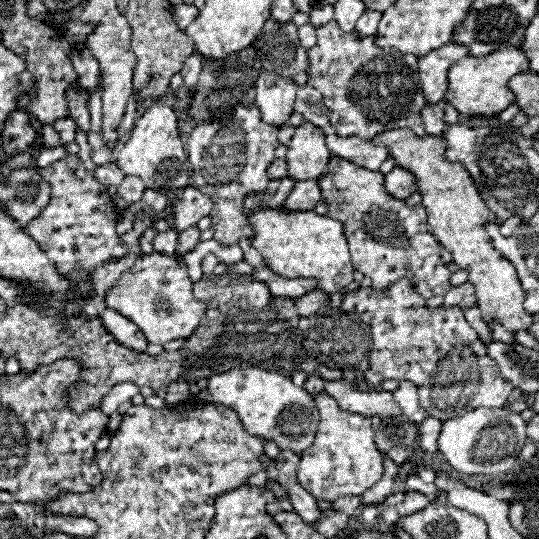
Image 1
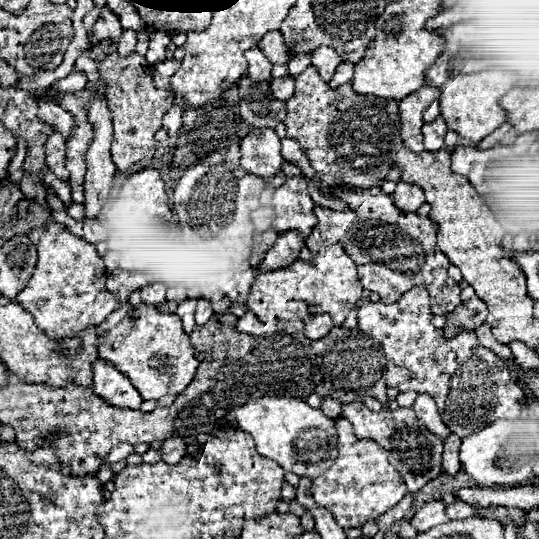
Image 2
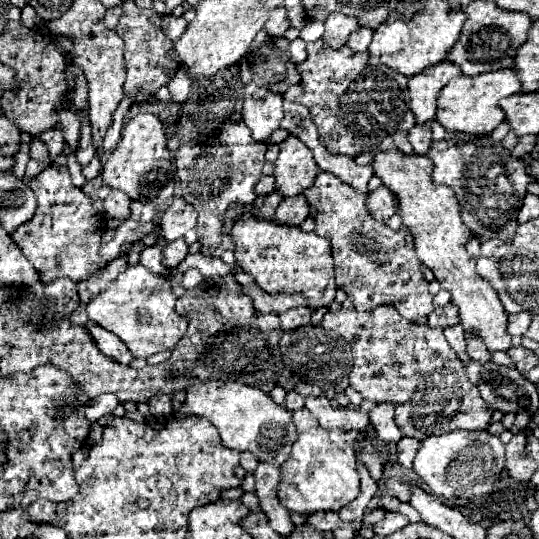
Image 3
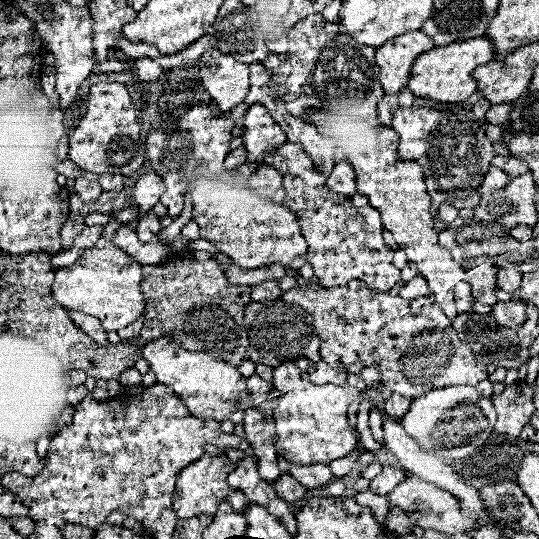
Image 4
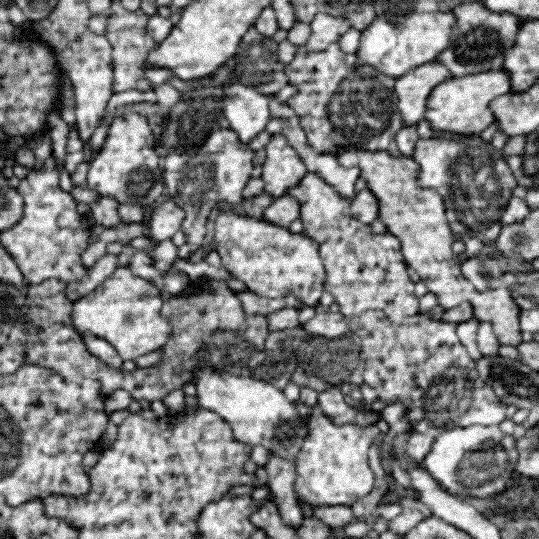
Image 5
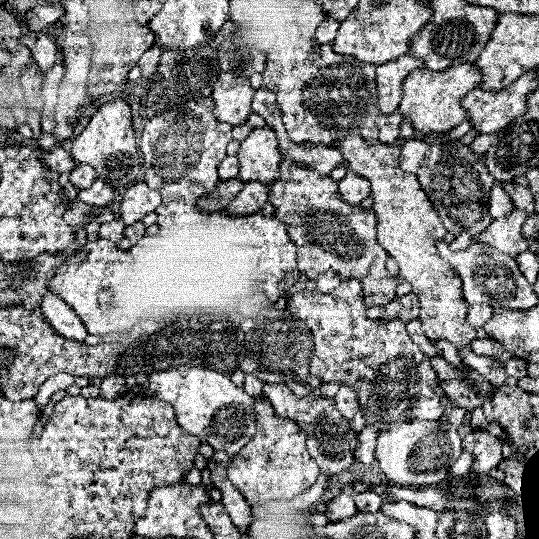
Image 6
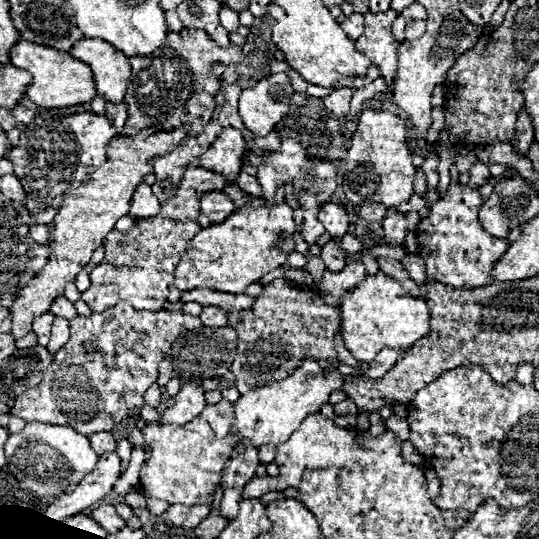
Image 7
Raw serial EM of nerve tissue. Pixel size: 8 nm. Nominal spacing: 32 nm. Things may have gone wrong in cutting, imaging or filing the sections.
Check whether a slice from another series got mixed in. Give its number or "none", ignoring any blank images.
none

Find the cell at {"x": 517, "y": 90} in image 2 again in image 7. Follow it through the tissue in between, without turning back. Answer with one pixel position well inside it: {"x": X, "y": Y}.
{"x": 2, "y": 86}

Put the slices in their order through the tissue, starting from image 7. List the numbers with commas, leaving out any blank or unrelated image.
7, 4, 5, 3, 1, 6, 2

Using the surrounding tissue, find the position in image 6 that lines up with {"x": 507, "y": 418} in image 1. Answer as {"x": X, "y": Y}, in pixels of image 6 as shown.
{"x": 442, "y": 431}

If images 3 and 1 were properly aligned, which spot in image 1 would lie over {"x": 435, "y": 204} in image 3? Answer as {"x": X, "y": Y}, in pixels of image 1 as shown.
{"x": 449, "y": 183}

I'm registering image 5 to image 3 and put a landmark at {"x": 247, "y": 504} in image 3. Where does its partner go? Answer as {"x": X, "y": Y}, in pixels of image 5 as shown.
{"x": 260, "y": 501}

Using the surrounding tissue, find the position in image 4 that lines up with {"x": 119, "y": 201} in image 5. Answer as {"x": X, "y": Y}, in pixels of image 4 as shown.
{"x": 99, "y": 173}

